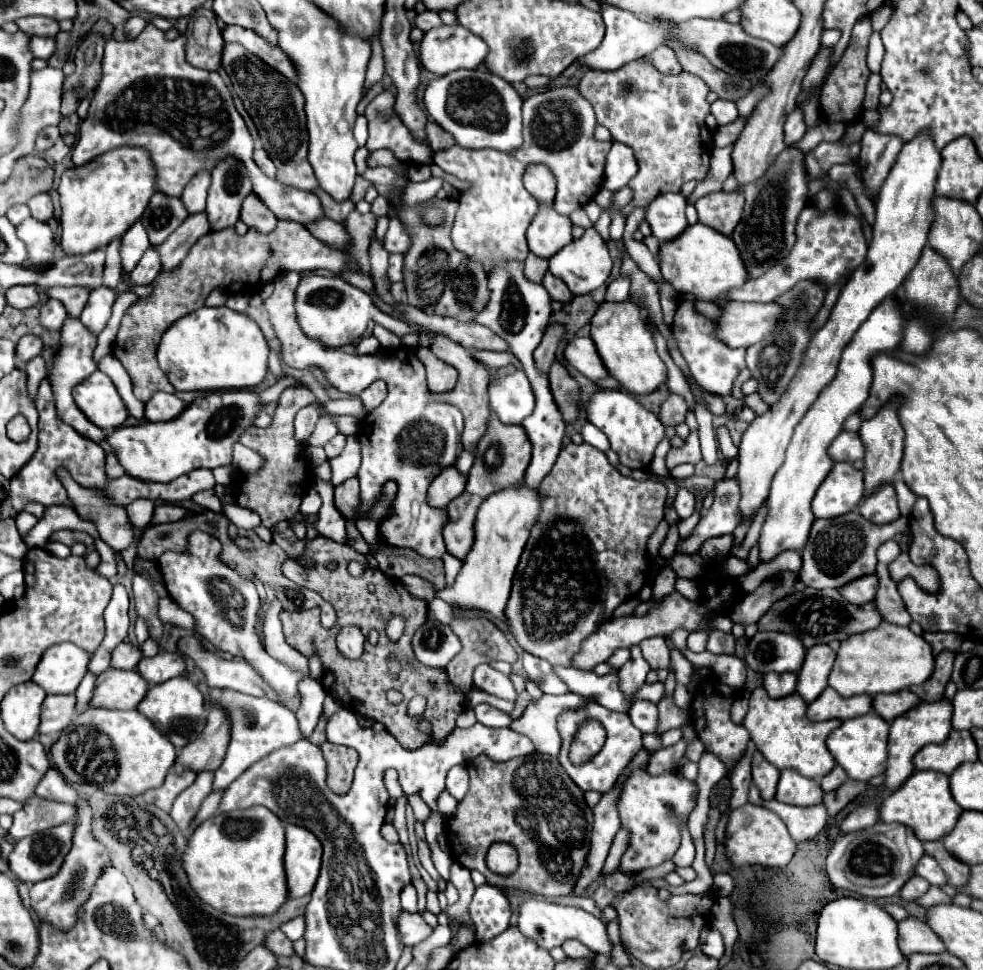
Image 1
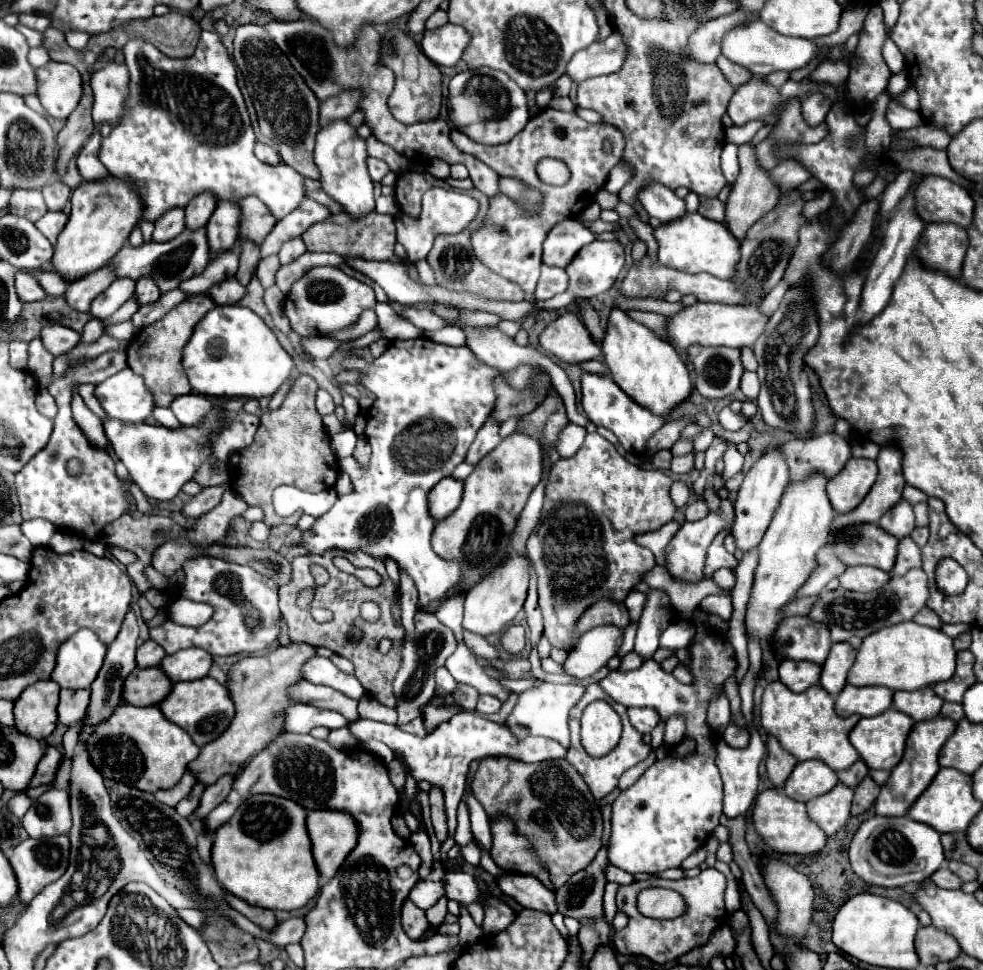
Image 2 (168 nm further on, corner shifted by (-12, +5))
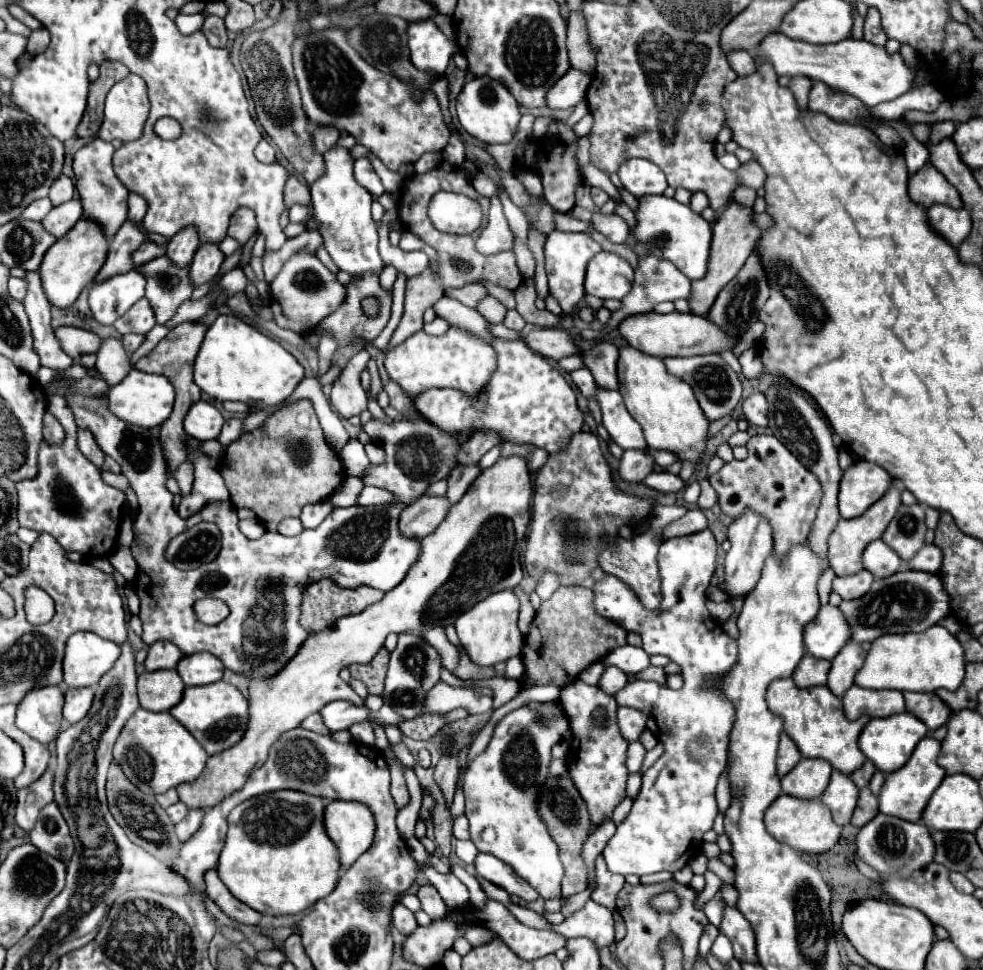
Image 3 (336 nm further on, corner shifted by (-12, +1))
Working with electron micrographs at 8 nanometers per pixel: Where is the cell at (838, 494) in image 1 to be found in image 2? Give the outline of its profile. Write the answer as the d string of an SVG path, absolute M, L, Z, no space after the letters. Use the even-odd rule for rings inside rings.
M851 458L827 484L827 496L837 514L855 510L877 478L877 464L867 458Z

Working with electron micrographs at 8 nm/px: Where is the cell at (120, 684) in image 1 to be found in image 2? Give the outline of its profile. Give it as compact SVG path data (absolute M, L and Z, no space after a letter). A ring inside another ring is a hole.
M135 668L123 684L123 702L155 706L171 692L171 680L161 668Z

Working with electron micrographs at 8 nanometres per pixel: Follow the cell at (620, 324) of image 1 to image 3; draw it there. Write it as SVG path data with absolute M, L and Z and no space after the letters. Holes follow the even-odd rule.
M629 346L619 348L619 392L629 414L641 424L649 448L669 450L679 462L703 464L709 420L705 420L689 384L669 376L661 358L647 356Z

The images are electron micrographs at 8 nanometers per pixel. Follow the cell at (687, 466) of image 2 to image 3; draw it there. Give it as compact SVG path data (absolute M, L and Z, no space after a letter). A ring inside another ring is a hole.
M651 472L643 484L647 488L653 488L657 492L665 492L665 494L671 494L671 492L681 492L685 488L685 482L675 476L675 474L665 474L665 472Z

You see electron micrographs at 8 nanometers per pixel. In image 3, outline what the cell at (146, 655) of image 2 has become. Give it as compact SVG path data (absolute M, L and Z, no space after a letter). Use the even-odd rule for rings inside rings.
M155 642L149 646L149 656L145 660L147 670L163 670L163 668L177 668L183 652L171 642Z

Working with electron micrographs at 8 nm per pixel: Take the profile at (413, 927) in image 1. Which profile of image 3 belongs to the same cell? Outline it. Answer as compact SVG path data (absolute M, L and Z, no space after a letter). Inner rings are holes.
M397 902L395 908L393 908L393 926L395 926L401 934L405 934L405 936L407 936L409 932L413 932L413 928L417 928L417 920L415 920L413 912L407 910L401 902Z

